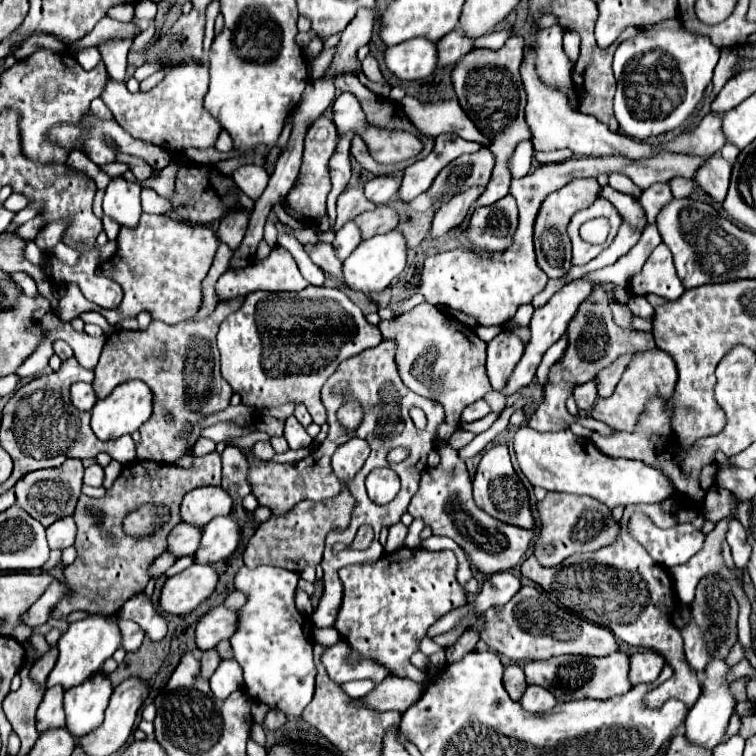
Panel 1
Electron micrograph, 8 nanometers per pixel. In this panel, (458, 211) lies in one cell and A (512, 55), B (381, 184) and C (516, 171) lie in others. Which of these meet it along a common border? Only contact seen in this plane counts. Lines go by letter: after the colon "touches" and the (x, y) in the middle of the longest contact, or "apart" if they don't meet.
A: touches (478, 196)
B: apart
C: apart

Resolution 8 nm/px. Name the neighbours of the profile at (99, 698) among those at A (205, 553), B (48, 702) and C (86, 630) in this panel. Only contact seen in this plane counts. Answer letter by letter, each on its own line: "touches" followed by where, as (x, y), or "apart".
A: apart
B: touches (64, 709)
C: touches (83, 681)

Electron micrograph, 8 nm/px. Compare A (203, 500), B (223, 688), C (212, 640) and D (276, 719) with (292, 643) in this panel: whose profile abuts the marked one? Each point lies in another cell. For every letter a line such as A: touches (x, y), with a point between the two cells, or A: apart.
A: apart
B: touches (241, 670)
C: touches (238, 625)
D: touches (281, 711)

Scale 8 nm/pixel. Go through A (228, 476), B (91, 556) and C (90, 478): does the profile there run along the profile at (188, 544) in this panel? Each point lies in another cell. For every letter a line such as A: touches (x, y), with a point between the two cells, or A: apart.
A: apart
B: touches (169, 533)
C: apart

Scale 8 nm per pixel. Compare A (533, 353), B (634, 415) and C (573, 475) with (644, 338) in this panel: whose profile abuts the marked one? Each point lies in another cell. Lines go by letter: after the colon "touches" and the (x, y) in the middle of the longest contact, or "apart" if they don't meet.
A: touches (577, 307)
B: touches (643, 351)
C: touches (545, 431)

